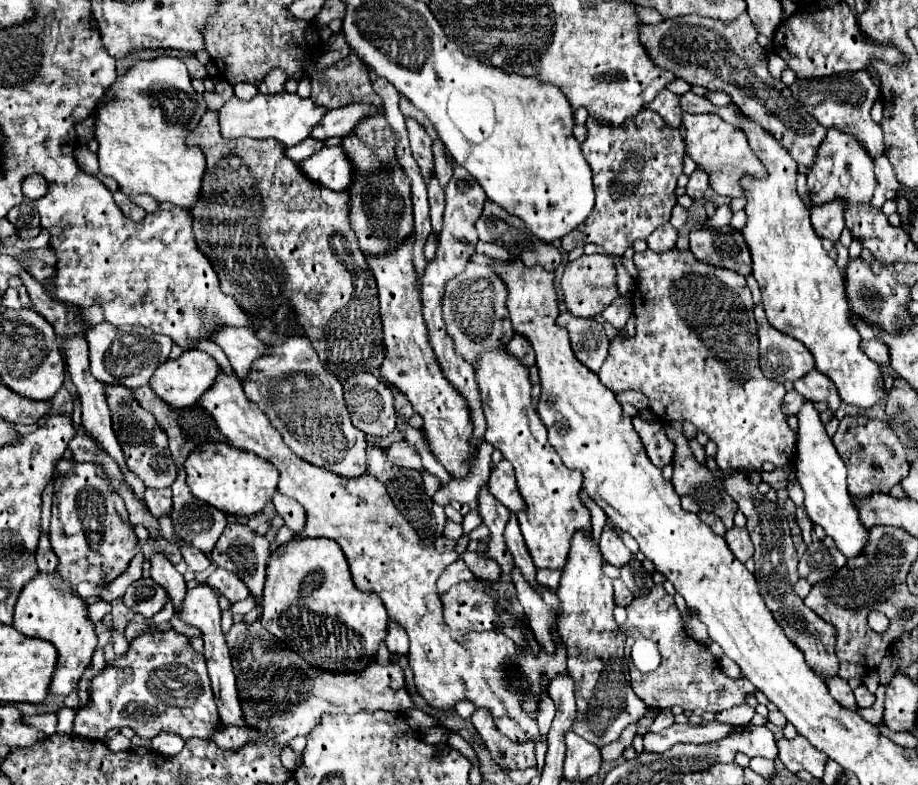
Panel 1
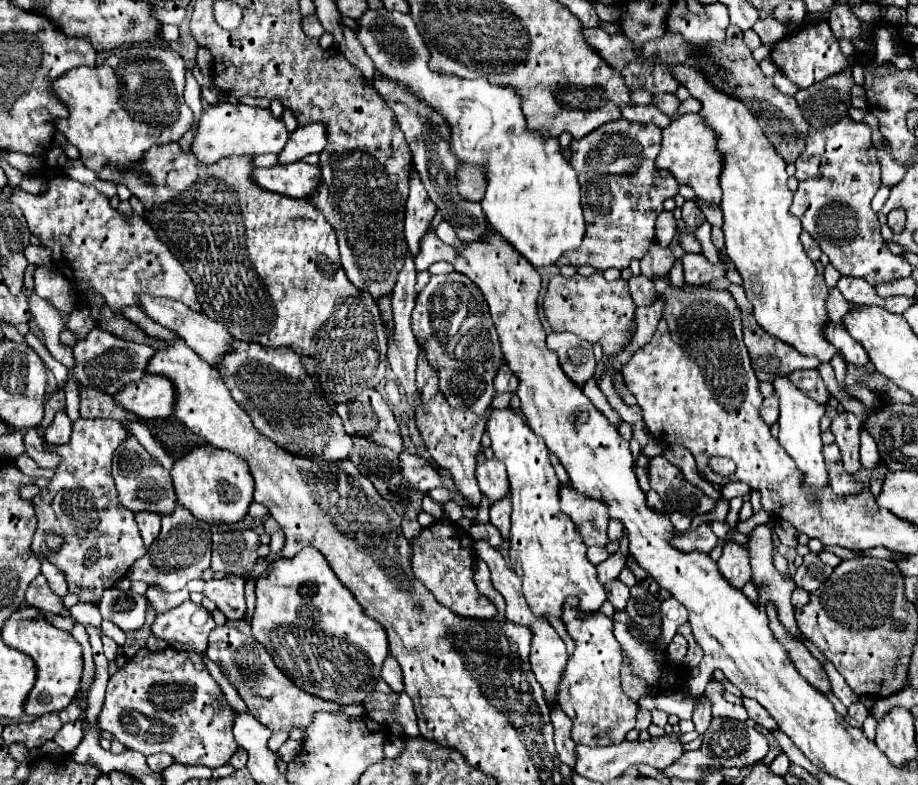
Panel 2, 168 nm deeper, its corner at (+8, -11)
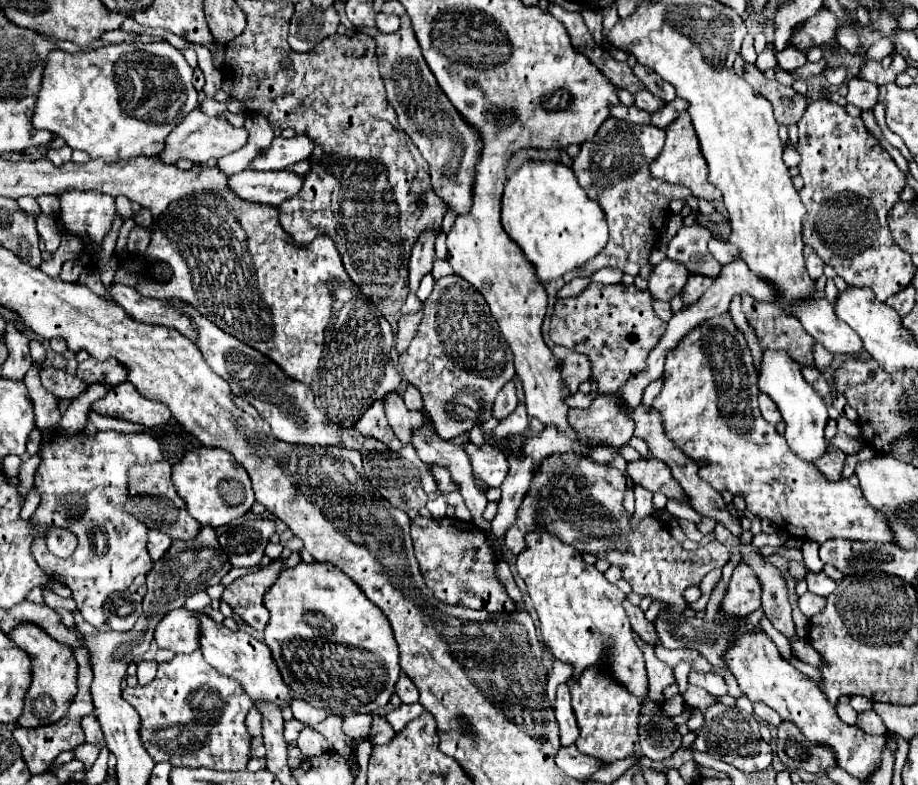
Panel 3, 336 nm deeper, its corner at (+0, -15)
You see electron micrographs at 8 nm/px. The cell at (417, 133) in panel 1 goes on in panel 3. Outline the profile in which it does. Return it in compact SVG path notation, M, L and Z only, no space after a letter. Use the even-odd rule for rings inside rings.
M426 231L426 235L422 235L422 239L414 245L412 257L410 257L408 287L412 293L416 293L422 277L432 271L434 259L436 259L436 255L434 255L434 233Z

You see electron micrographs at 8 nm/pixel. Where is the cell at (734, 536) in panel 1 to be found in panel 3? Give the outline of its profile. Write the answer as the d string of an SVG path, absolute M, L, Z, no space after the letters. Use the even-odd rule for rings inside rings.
M742 563L732 573L720 611L730 619L746 617L750 611L760 607L760 595L762 585L758 583L756 573L750 567L746 567L746 563Z

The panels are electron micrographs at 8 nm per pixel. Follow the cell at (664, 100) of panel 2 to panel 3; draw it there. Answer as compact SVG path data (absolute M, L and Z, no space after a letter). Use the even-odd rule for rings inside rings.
M638 91L638 93L634 93L634 105L636 107L640 107L640 109L644 109L644 111L656 111L656 109L660 109L660 107L664 107L664 101L662 99L658 99L658 97L654 97L650 91Z

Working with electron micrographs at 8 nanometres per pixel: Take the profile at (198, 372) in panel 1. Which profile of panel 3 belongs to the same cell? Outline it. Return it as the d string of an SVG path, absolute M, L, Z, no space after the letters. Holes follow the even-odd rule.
M128 381L116 385L114 391L110 391L110 395L94 401L90 409L100 415L144 425L146 429L164 425L172 417L170 409L164 403L154 403L154 401L138 395L134 385Z

